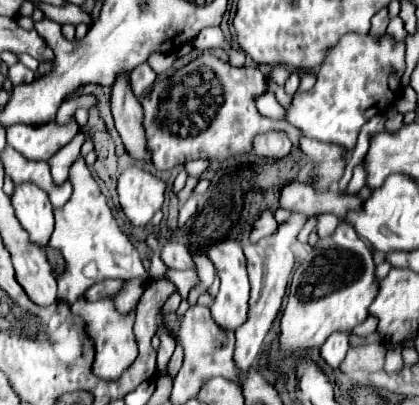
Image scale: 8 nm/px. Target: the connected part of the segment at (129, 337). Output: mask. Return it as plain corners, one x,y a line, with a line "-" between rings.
82,297
72,305
72,313
84,319
84,331
88,333
88,337
92,337
94,347
96,347
96,357
92,363
92,371
96,373
96,377
100,379
108,379
108,381
116,381
124,369
128,369
136,355
138,355
138,347
136,347
136,339
132,333
134,327
134,313
130,315
120,315
114,305
110,301
96,301
96,303
86,303

